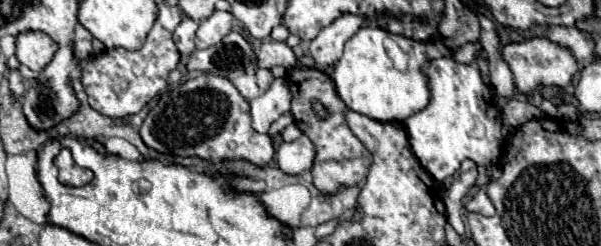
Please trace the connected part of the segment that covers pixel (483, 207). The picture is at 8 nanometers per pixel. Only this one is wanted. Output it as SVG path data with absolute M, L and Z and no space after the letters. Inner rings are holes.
M481 189L468 201L466 210L468 212L482 213L484 216L493 216L496 213L495 207L484 189Z

